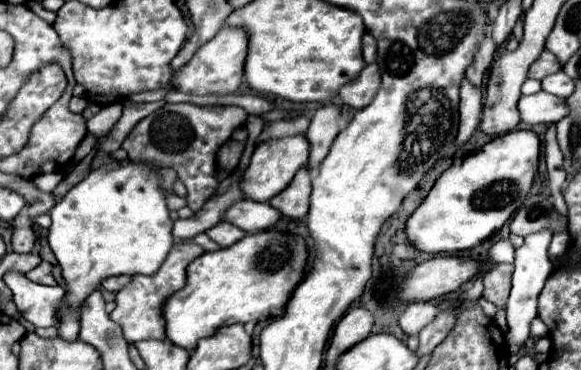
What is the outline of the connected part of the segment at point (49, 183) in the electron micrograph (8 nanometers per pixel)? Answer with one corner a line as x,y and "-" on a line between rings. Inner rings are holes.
51,172
50,174
42,174
33,178
34,184
43,192
53,192
53,188
61,182
63,174
61,172

